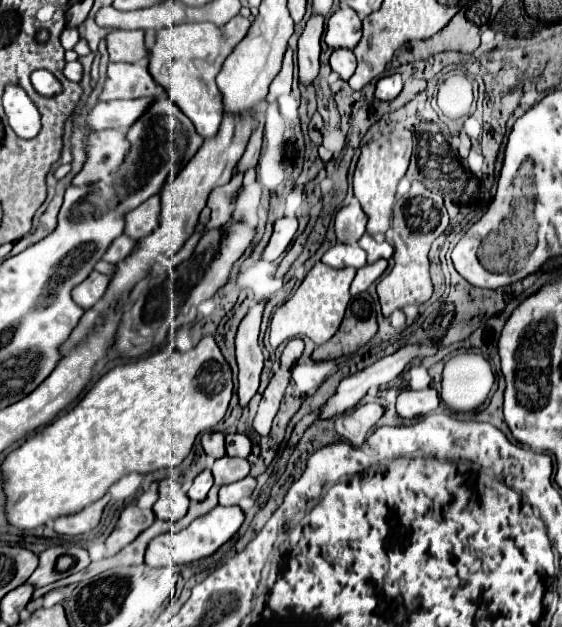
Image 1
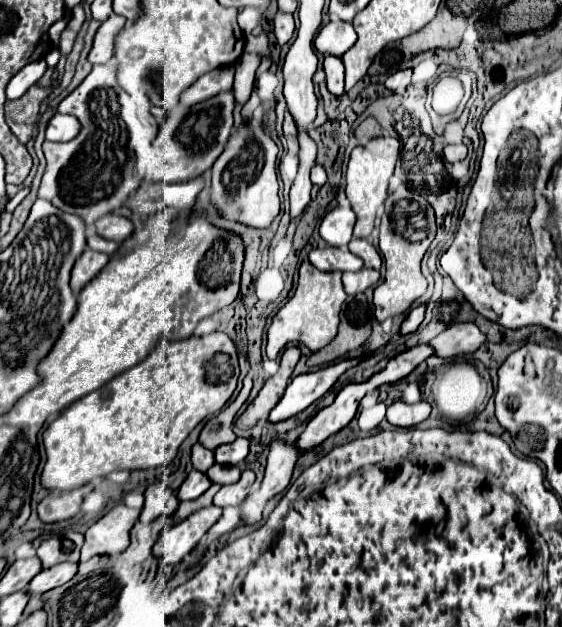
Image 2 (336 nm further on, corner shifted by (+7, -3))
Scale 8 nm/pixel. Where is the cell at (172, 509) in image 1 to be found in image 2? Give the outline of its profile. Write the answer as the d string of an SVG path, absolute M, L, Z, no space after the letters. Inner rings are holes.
M164 483L148 485L144 497L146 497L146 501L144 501L144 509L140 513L140 521L144 521L144 523L150 523L162 515L170 515L176 507L176 497Z

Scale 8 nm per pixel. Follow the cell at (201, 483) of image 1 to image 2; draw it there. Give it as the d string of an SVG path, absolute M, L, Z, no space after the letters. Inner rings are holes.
M192 469L192 471L188 473L188 477L186 477L186 481L182 483L180 491L178 491L178 499L180 499L180 501L198 499L204 491L208 491L210 485L212 485L212 481L210 481L204 473Z

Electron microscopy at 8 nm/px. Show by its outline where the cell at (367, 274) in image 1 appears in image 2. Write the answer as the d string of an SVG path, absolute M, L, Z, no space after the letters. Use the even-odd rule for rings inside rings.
M360 269L356 273L344 273L344 291L346 295L356 295L366 291L370 285L374 285L380 279L380 273L376 269Z

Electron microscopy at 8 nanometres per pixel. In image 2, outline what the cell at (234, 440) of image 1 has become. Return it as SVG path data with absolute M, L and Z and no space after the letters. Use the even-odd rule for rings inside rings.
M236 439L234 443L220 445L214 453L216 453L216 463L220 463L220 465L238 465L248 455L248 439Z

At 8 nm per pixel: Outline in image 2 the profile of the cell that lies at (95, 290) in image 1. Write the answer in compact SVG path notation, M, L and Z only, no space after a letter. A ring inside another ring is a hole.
M86 249L80 259L76 259L74 269L72 269L72 277L70 277L70 287L74 291L74 295L80 293L80 289L84 287L84 283L88 283L90 279L94 279L108 263L108 255L106 253L98 253L92 249Z

